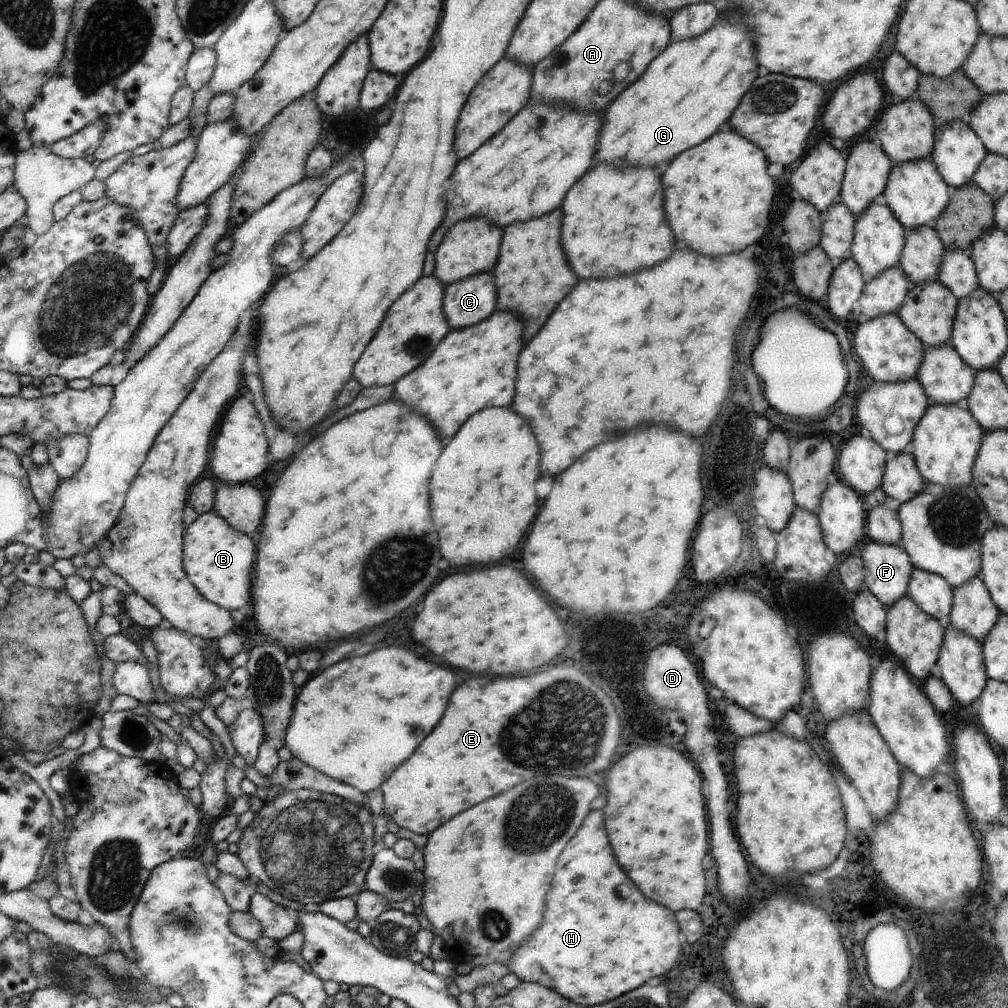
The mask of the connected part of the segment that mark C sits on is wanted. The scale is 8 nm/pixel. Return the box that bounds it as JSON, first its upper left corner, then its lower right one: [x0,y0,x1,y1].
[444,272,498,330]

